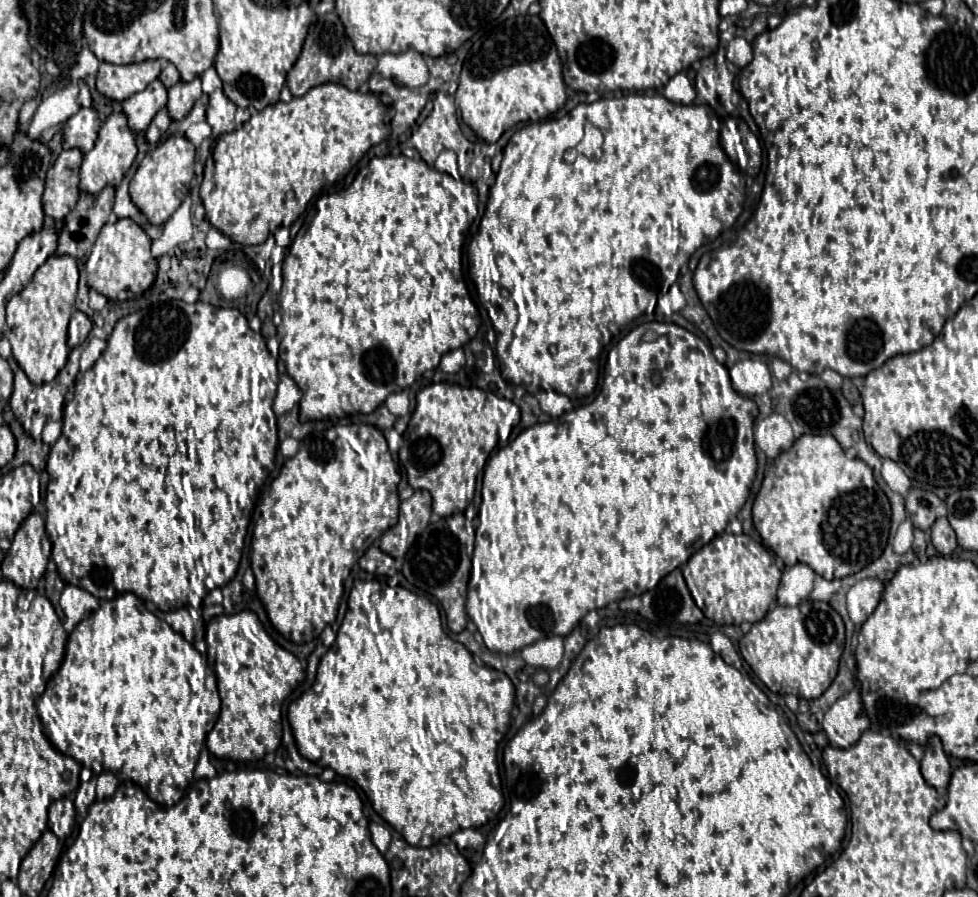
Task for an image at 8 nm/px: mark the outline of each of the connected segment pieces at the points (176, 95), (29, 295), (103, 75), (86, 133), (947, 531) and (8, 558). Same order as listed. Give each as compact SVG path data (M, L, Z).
M195 78L193 82L177 82L173 88L169 88L167 112L171 120L183 120L201 94L201 78Z
M51 256L37 268L33 280L7 304L7 324L3 336L11 344L11 356L33 384L51 382L69 356L67 324L75 310L77 260L71 256Z
M147 60L127 66L101 62L95 86L97 92L103 94L105 98L123 102L129 96L145 90L159 76L159 72L161 72L159 60Z
M93 107L81 108L63 126L63 150L79 148L83 154L87 154L97 140L99 126L101 122Z
M947 518L935 520L935 524L931 526L931 542L943 556L949 556L957 548L957 538L955 538L955 532L949 526Z
M33 512L11 540L11 548L5 554L1 572L5 580L17 584L17 588L37 590L49 556L51 542L45 534L45 522L41 514Z

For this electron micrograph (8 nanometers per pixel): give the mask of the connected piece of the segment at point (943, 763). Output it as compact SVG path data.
M937 736L931 738L929 746L925 748L925 756L921 760L921 774L929 786L937 788L939 792L947 792L951 766L947 760L947 754L943 752L941 740Z

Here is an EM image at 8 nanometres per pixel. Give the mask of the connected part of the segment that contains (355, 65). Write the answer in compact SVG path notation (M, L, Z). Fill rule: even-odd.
M331 12L331 14L317 18L311 24L309 34L303 44L303 52L287 74L287 88L291 90L293 96L303 96L309 88L333 80L333 82L341 82L349 90L357 90L363 82L369 80L375 66L377 66L377 56L357 54L351 40L343 34L343 24L341 24L339 16L335 12Z

